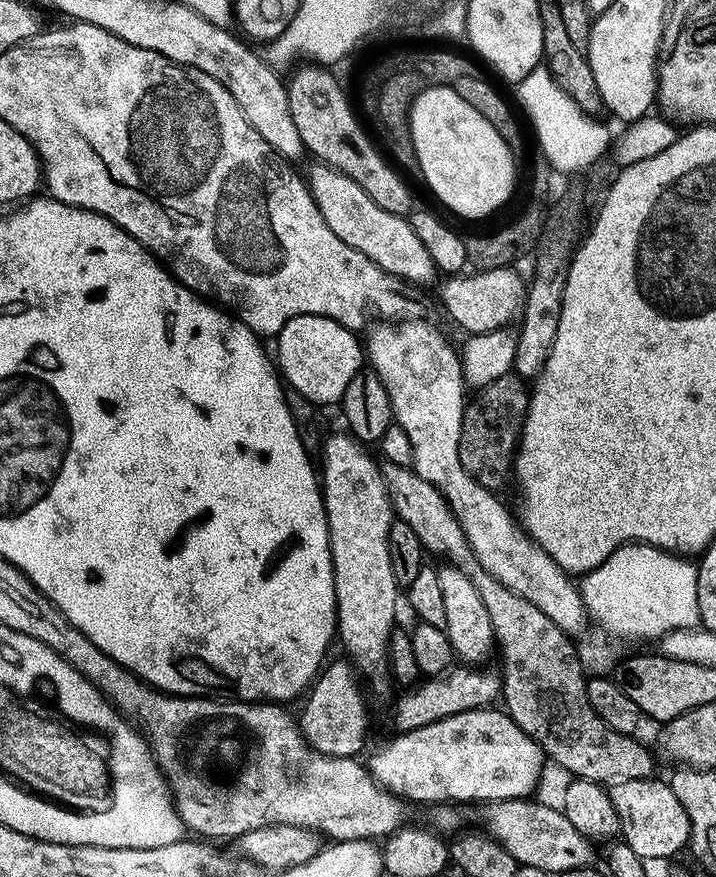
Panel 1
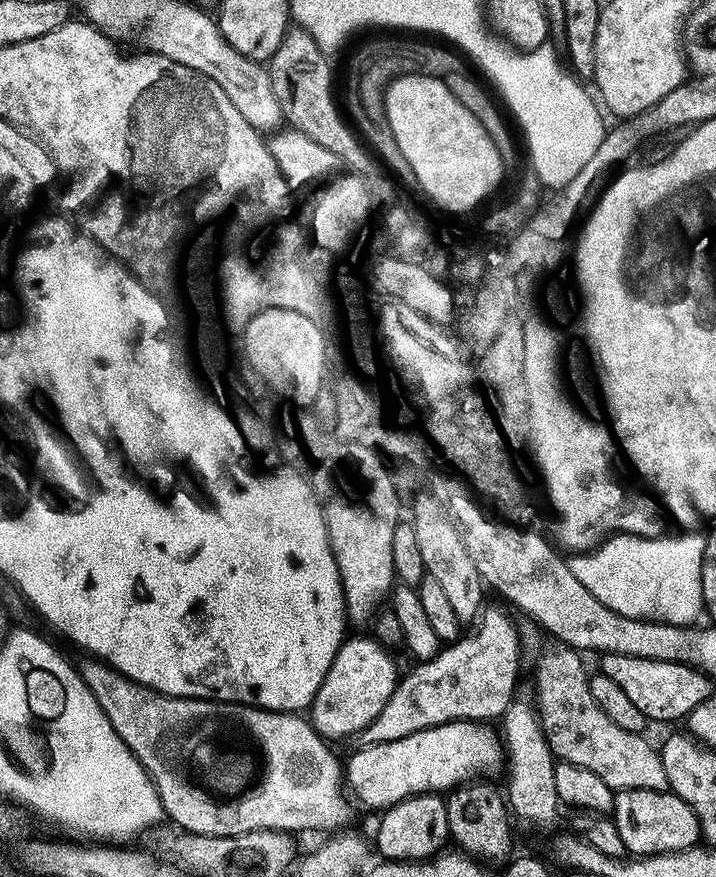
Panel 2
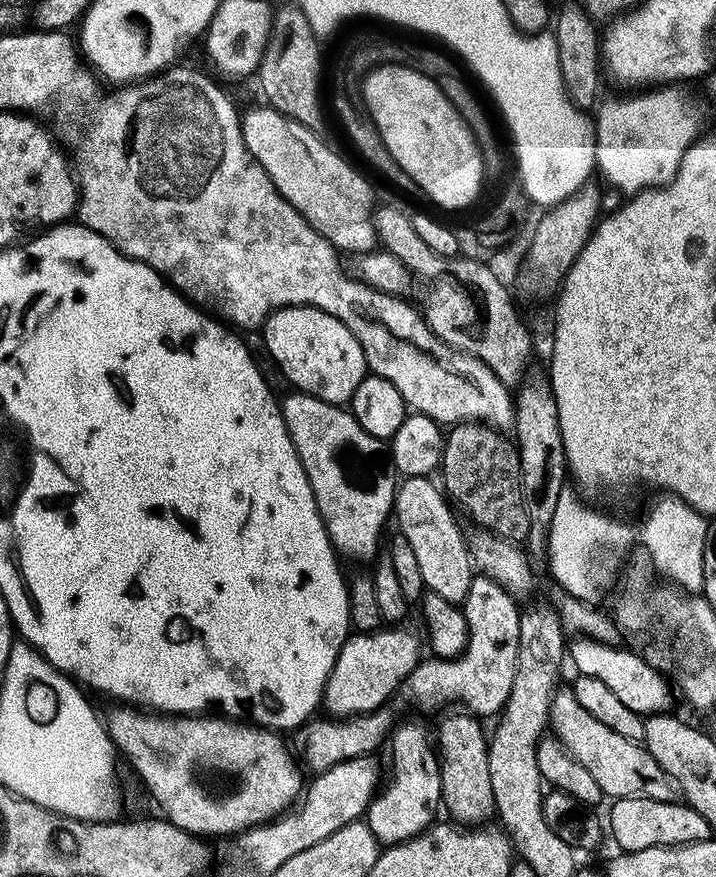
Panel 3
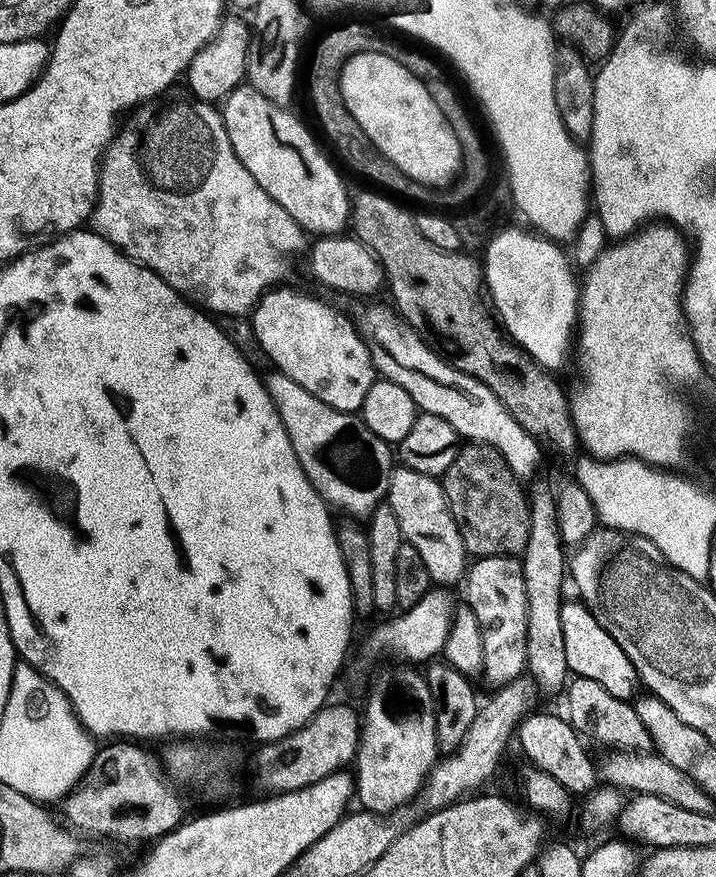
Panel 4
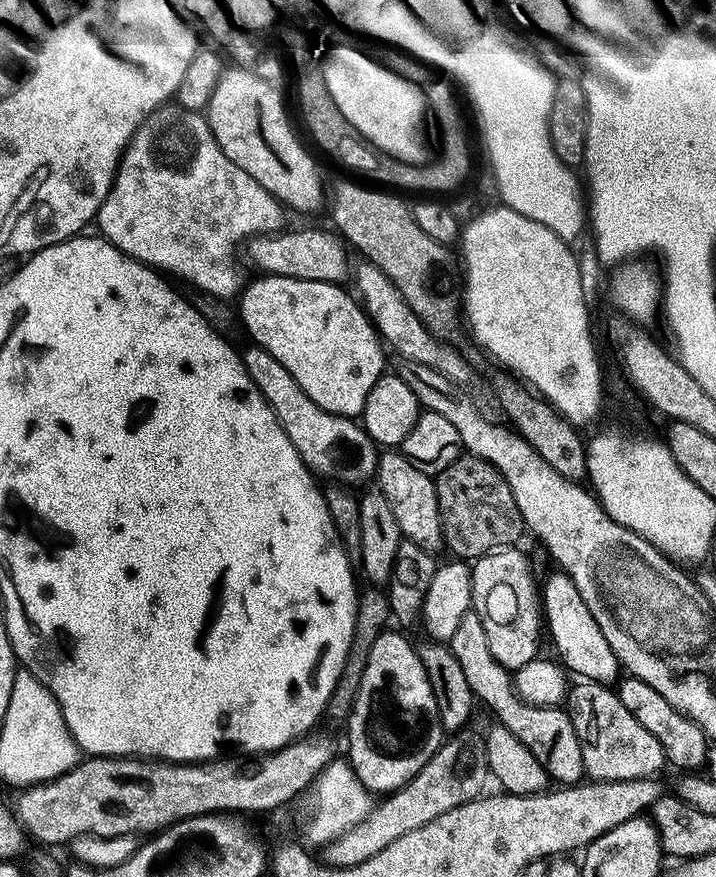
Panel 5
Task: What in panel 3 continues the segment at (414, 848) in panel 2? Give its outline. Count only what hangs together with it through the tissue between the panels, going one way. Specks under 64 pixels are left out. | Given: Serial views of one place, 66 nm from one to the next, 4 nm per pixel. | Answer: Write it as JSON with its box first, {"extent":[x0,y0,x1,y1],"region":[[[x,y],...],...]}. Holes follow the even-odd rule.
{"extent":[366,724,442,846],"region":[[[404,724],[401,728],[396,726],[391,729],[387,744],[388,756],[392,759],[392,777],[385,788],[383,785],[373,795],[366,813],[368,829],[381,846],[401,844],[404,840],[414,838],[419,832],[425,832],[437,819],[436,811],[439,813],[442,808],[440,763],[434,753],[430,732],[420,724]]]}

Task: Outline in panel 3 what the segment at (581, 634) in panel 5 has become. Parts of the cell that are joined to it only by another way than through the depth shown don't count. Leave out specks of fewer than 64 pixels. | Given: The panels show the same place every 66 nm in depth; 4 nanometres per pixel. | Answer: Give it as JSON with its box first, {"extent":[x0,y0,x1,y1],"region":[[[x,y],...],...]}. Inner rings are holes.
{"extent":[570,638,673,714],"region":[[[587,638],[573,639],[570,644],[570,664],[581,676],[598,678],[605,686],[630,710],[641,714],[664,714],[669,711],[672,704],[673,685],[669,677],[650,666],[644,660],[639,651],[627,652],[623,646],[615,644],[604,644]],[[572,641],[573,644],[572,644]]]}

